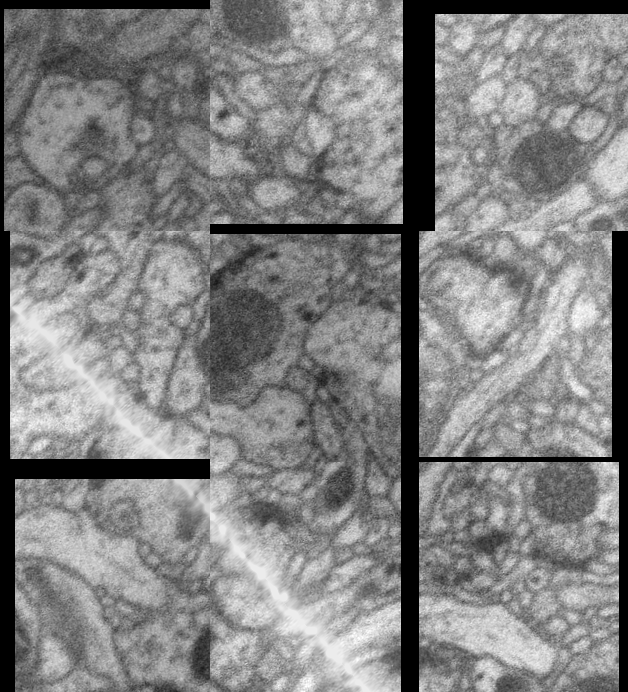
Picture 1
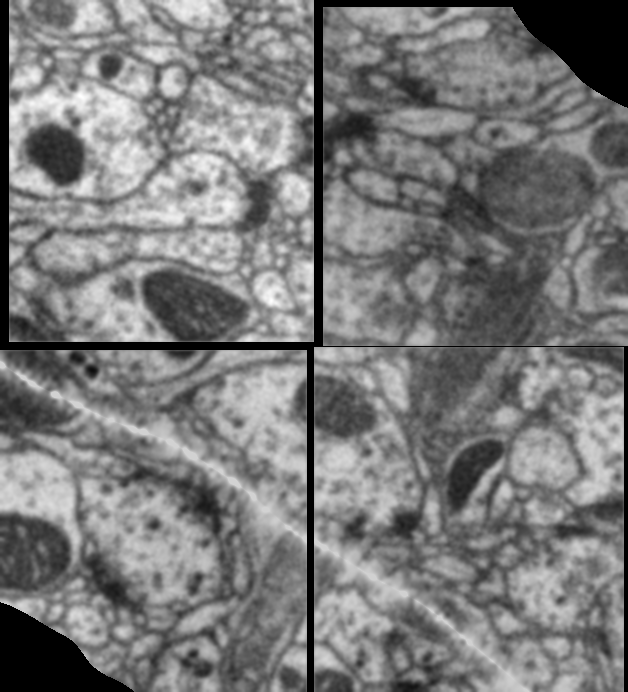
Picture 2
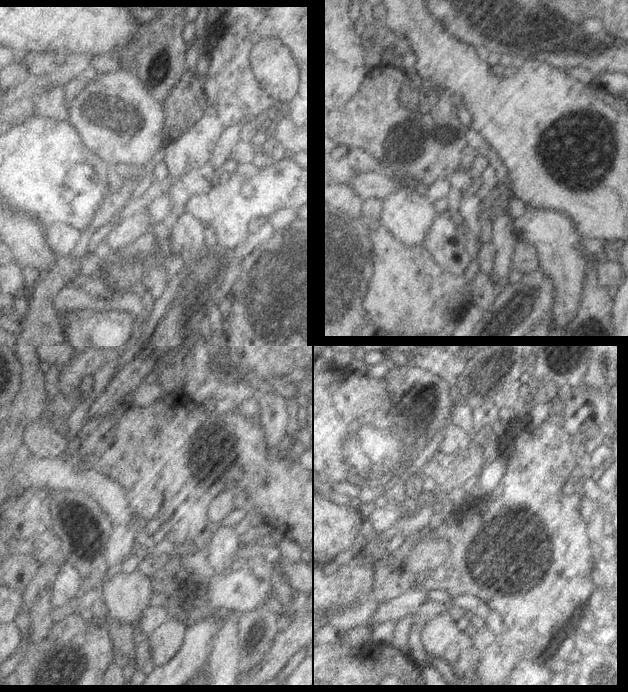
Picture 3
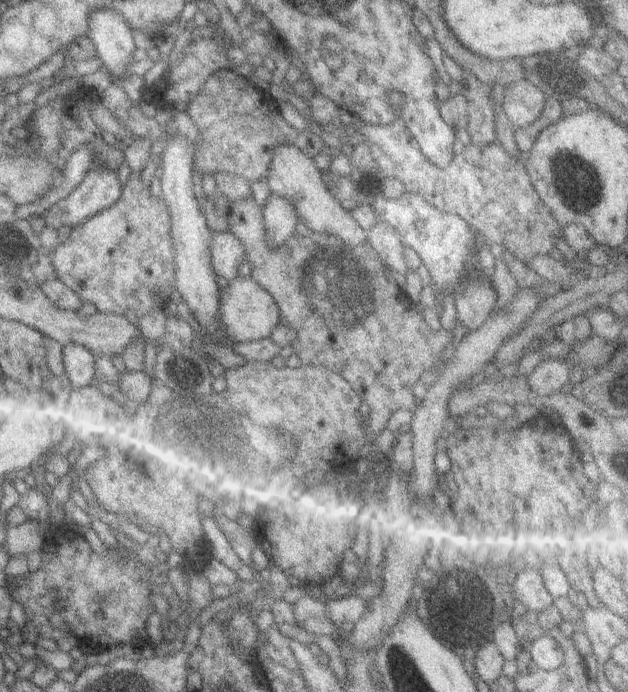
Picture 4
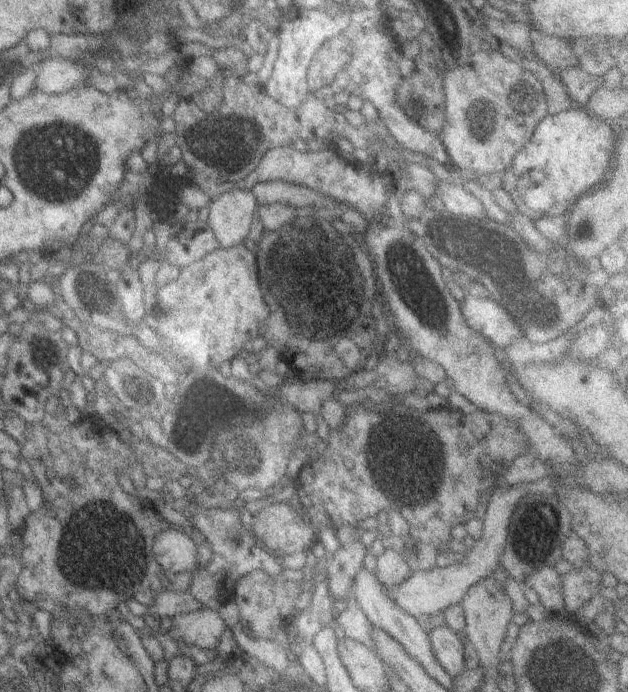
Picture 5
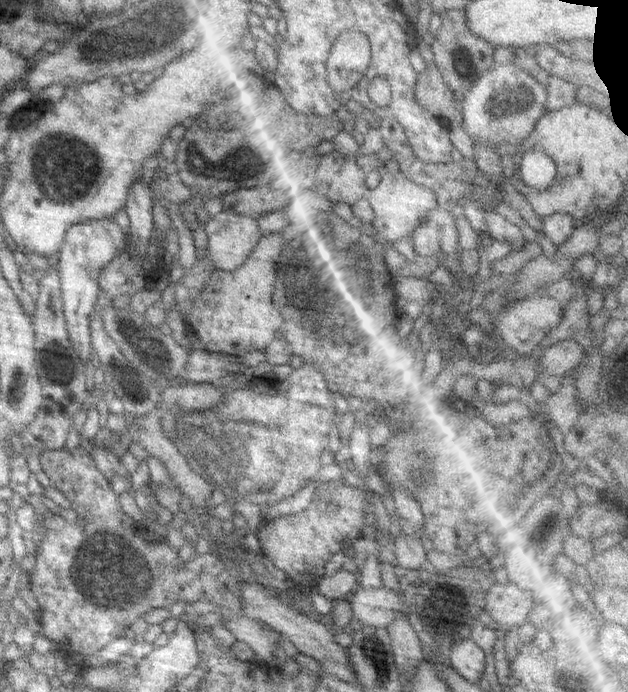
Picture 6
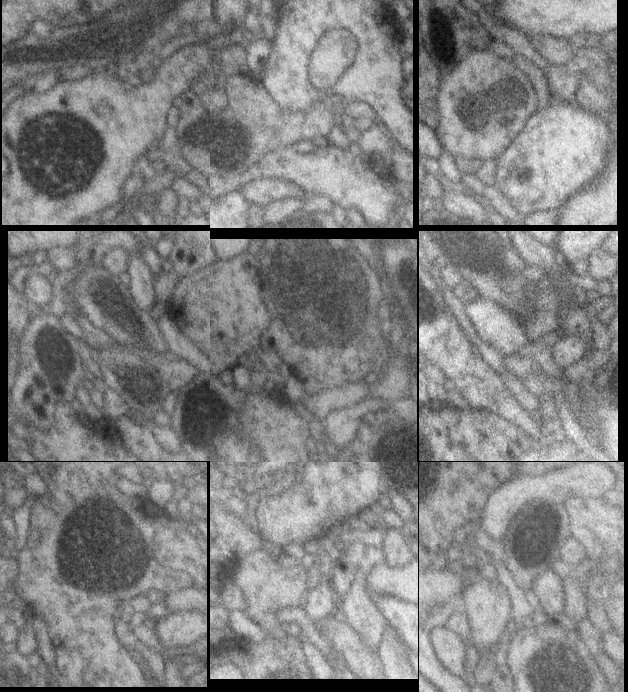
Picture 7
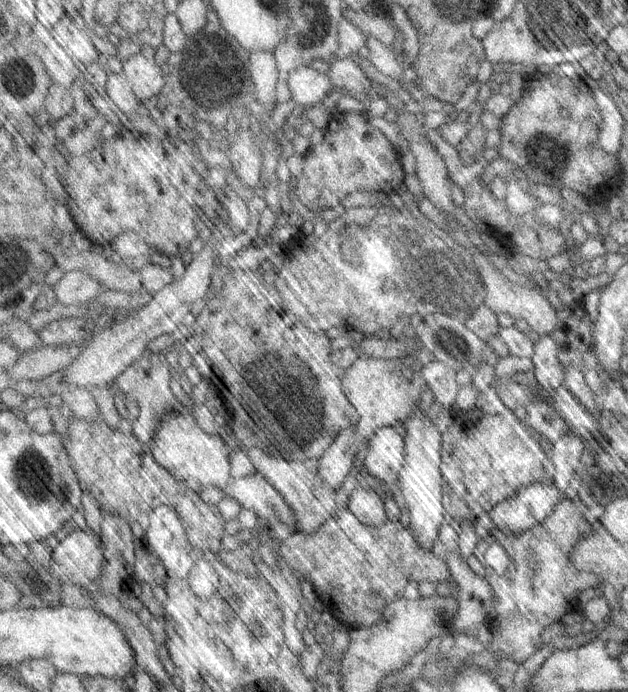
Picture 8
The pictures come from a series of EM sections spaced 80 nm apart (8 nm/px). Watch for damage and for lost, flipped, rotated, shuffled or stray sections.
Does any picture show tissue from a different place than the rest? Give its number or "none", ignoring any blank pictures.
2

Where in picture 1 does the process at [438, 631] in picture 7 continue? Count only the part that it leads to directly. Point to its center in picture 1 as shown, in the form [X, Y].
[590, 124]

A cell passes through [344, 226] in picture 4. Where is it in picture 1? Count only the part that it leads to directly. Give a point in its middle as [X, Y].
[185, 391]

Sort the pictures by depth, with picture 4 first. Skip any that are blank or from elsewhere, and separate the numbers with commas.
4, 8, 1, 6, 3, 7, 5

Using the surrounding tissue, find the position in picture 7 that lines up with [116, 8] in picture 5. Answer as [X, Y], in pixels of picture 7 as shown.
[118, 1]

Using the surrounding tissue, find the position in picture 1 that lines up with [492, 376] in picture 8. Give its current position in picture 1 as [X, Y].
[330, 518]

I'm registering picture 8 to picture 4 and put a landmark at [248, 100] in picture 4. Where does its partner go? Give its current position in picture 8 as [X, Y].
[343, 597]

